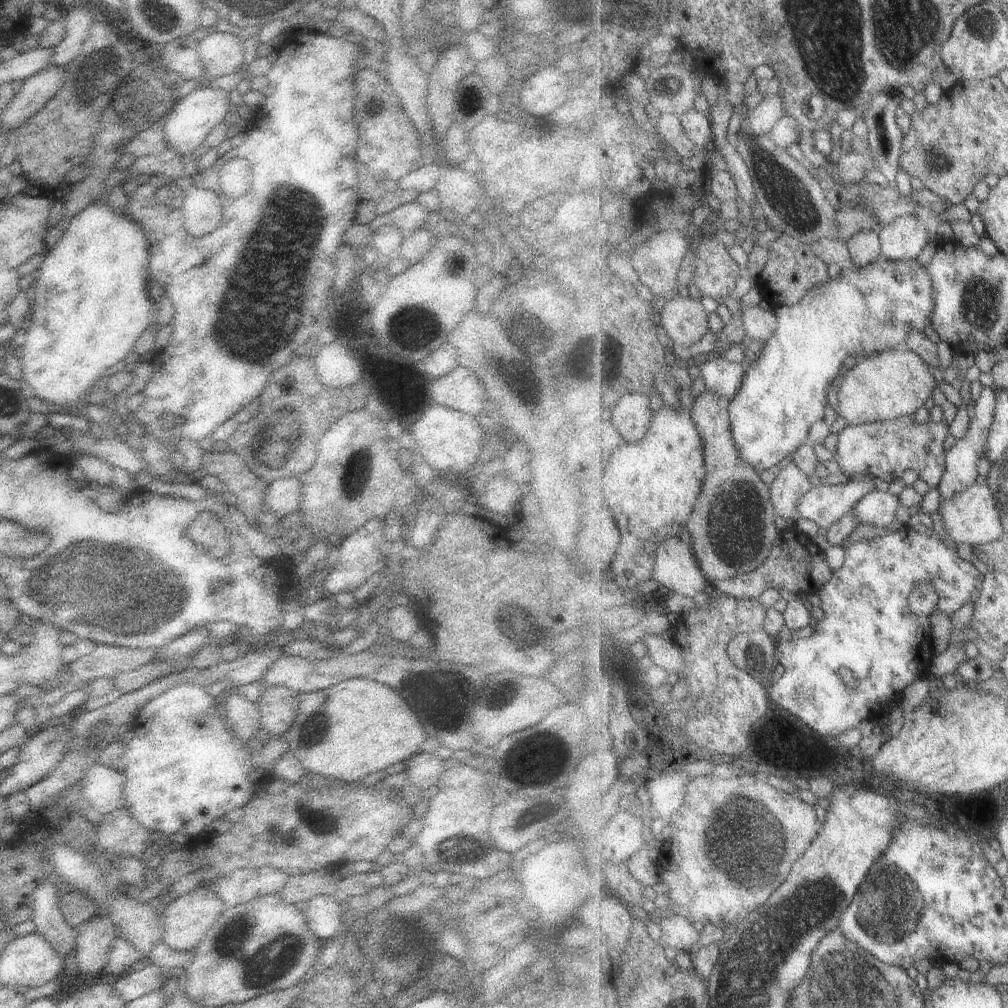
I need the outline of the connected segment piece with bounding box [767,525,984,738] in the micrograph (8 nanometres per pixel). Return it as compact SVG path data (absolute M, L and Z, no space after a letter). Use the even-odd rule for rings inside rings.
M906 525L887 536L863 538L852 544L845 540L841 546L845 546L845 565L835 571L831 581L818 593L824 617L808 638L793 637L777 644L776 661L784 667L785 672L767 685L772 706L779 705L807 727L829 738L837 738L873 718L877 704L887 703L891 707L900 704L903 690L924 677L931 658L928 653L932 646L931 620L928 616L917 616L909 610L909 596L915 586L919 582L930 582L938 595L936 608L951 617L967 602L977 602L984 578L974 562L961 558L955 548L947 546L935 536L923 536ZM843 666L855 672L857 686L849 688L845 684L839 674Z

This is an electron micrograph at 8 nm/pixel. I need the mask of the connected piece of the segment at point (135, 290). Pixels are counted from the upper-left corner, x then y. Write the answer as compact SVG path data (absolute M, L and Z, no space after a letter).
M105 202L89 204L71 218L59 242L51 248L35 271L34 298L28 313L33 324L25 334L21 356L17 356L22 383L28 394L61 414L85 405L91 386L119 360L123 360L137 338L149 326L149 238L131 218L117 214Z

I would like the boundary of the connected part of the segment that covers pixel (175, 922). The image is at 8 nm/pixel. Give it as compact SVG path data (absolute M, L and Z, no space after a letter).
M198 887L184 896L179 896L169 905L160 908L164 929L162 942L175 951L191 951L199 945L205 932L215 923L223 910L225 909L221 906L219 896L207 887Z

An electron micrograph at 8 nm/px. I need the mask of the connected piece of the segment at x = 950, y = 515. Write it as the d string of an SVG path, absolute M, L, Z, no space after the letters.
M975 482L969 488L957 492L953 498L942 498L938 510L941 517L941 526L954 542L980 546L994 543L1003 537L1005 522L999 512L998 502L989 486Z

